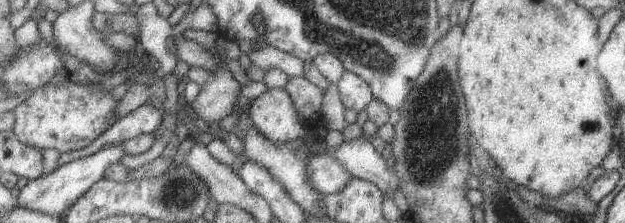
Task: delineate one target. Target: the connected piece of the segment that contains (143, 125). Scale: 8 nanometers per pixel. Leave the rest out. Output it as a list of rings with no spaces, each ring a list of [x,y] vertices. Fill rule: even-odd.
[[[144,104],[140,106],[129,116],[125,116],[114,123],[110,129],[107,129],[95,142],[91,142],[89,146],[81,148],[81,150],[71,150],[71,152],[61,153],[56,162],[55,169],[61,165],[70,163],[71,161],[95,154],[103,146],[107,144],[124,144],[125,141],[131,140],[142,134],[151,134],[163,124],[163,112],[160,109]]]

